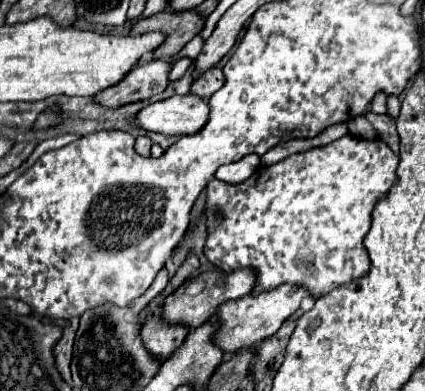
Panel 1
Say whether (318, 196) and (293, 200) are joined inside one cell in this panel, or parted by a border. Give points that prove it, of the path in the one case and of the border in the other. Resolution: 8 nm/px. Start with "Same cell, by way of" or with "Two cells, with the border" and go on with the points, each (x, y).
Same cell, by way of (305, 203)

